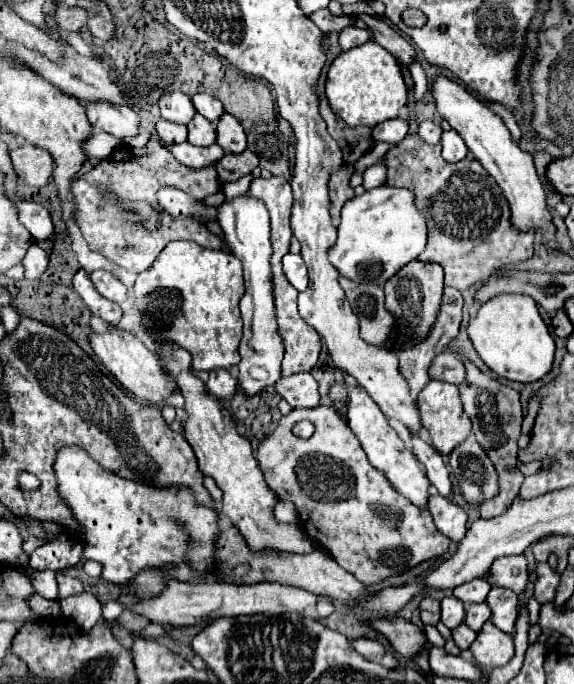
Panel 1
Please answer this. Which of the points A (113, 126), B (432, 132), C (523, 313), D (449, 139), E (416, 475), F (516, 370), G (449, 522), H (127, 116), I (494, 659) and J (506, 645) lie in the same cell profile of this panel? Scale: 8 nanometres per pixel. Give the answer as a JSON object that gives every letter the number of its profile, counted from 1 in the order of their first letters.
{"A":1,"B":2,"C":3,"D":4,"E":5,"F":3,"G":6,"H":1,"I":7,"J":7}

